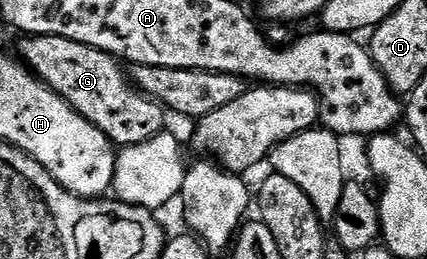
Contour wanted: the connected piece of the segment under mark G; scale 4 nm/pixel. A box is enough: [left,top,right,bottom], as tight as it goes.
[18,35,165,148]

